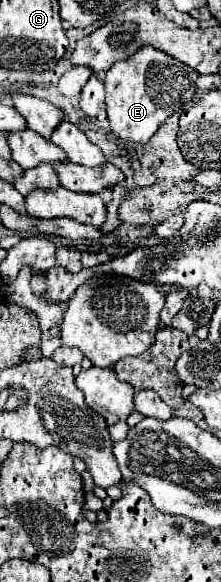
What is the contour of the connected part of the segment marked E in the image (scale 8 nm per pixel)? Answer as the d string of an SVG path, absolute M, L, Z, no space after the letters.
M143 47L135 55L113 63L105 73L105 103L111 131L119 139L147 143L169 115L193 99L197 77L191 67L155 47Z

